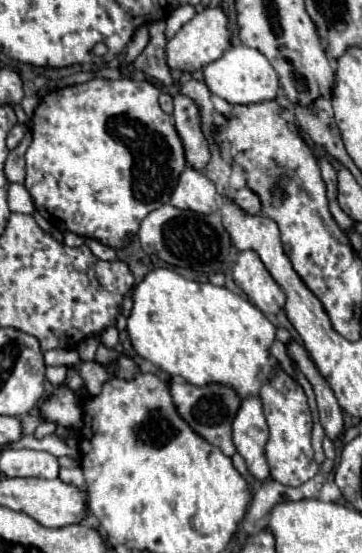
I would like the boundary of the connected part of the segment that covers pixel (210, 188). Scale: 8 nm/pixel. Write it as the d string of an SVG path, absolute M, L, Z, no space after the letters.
M186 167L178 177L178 185L170 195L170 205L178 209L190 209L198 213L212 213L216 209L216 187L200 171Z

